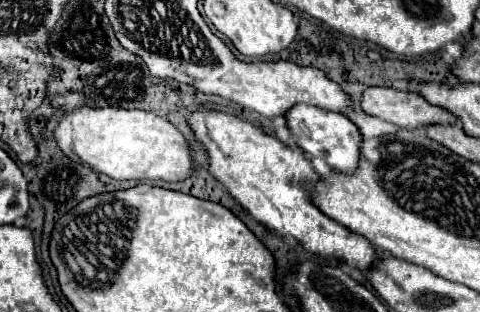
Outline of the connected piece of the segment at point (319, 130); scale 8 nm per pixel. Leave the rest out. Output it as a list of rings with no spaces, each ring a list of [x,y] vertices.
[[[299,103],[297,107],[291,107],[285,113],[285,119],[289,133],[297,135],[297,143],[303,151],[313,153],[315,157],[323,159],[331,169],[337,171],[353,173],[357,169],[357,161],[359,161],[357,151],[361,145],[361,133],[345,115],[333,111],[321,111],[319,107],[305,107]]]

